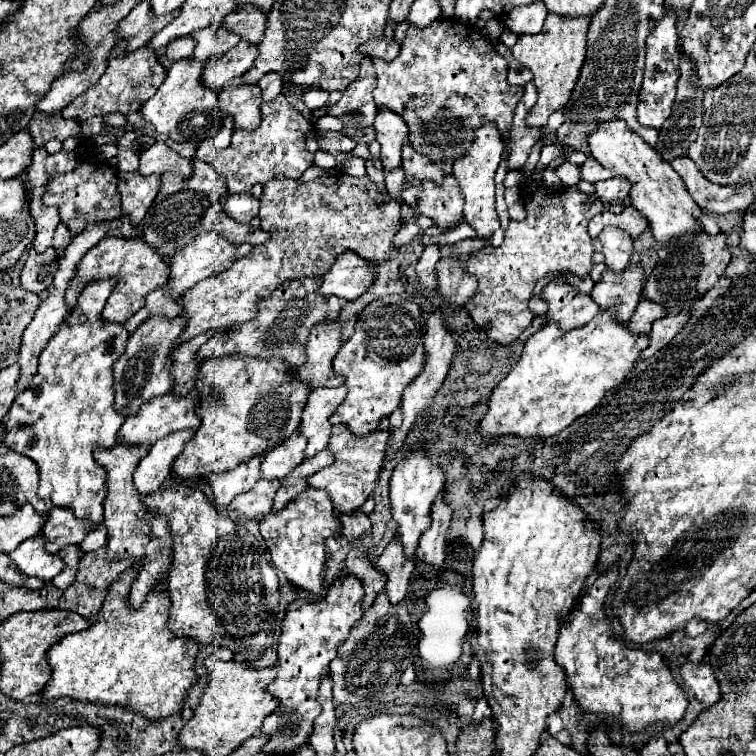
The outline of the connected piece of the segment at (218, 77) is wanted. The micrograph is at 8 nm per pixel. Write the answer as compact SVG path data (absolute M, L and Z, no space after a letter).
M242 39L236 47L232 47L232 51L226 51L218 59L206 63L200 83L206 89L220 93L228 81L232 81L232 79L240 77L244 71L248 71L252 67L254 59L256 59L256 45L250 45L248 41Z

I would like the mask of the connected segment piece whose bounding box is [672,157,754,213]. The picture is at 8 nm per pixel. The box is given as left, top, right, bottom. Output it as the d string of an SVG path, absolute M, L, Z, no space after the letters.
M676 157L672 161L674 171L684 179L688 193L700 207L708 213L730 213L730 211L746 211L754 203L752 189L744 187L744 183L736 183L732 187L722 187L710 183L696 163L688 157Z

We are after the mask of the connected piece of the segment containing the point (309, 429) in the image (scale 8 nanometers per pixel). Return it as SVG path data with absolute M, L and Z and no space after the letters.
M340 385L336 389L324 387L320 391L310 393L308 403L304 407L304 413L302 413L300 427L298 427L298 433L308 439L306 457L312 457L318 451L328 447L330 429L332 429L328 419L336 411L336 407L342 403L344 397L346 397L344 385Z

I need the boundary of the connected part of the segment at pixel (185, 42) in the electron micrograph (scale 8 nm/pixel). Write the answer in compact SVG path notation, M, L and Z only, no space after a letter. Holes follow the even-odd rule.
M190 36L179 37L166 47L166 59L168 61L180 61L192 56L195 41ZM174 57L174 59L172 59Z

